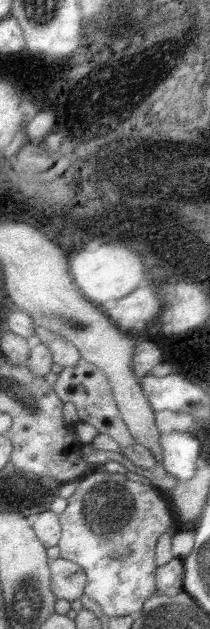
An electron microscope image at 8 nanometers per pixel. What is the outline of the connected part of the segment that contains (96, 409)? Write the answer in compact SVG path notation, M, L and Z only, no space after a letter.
M80 357L80 361L72 367L64 367L54 385L52 385L54 393L64 401L64 403L74 403L76 411L78 411L78 417L80 417L80 423L90 423L98 435L104 435L108 439L114 439L120 447L132 447L136 445L136 441L130 437L128 429L126 429L126 423L122 421L120 417L120 411L116 407L116 401L114 401L114 395L112 395L112 387L104 375L104 371L88 361L84 361Z

